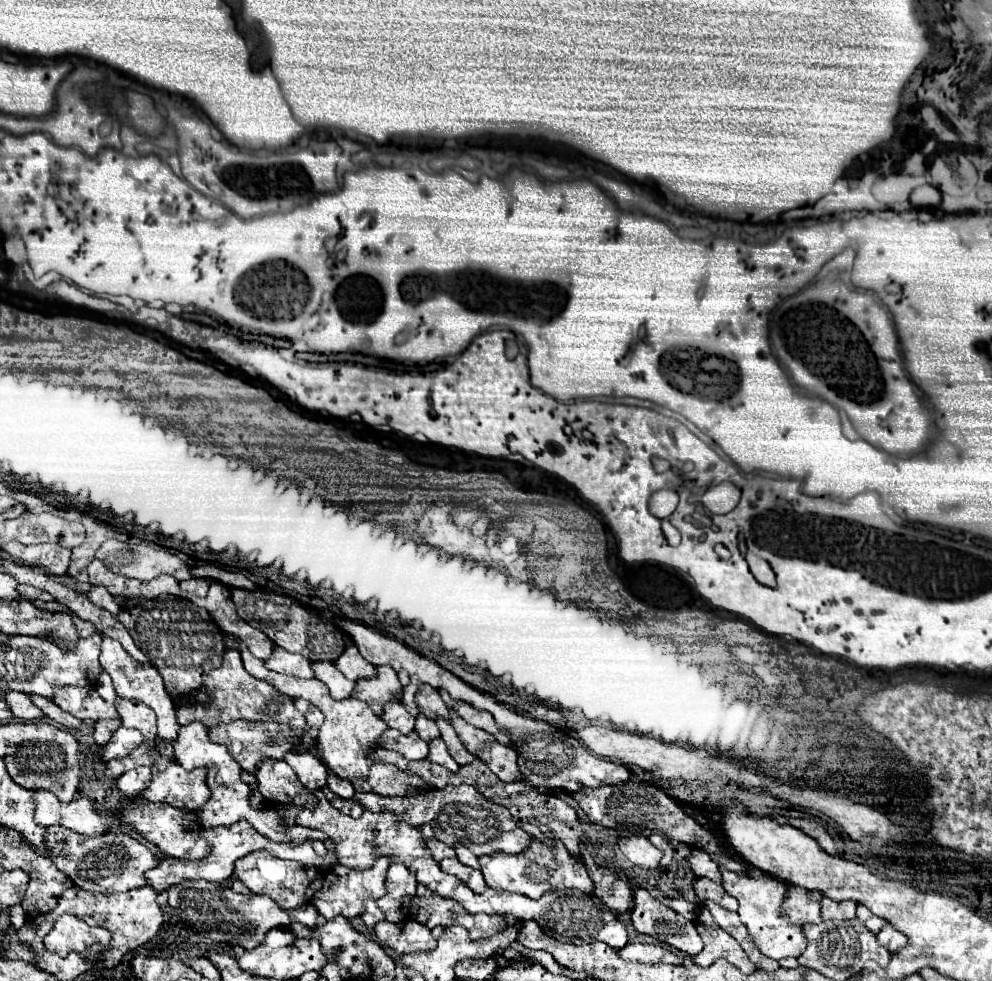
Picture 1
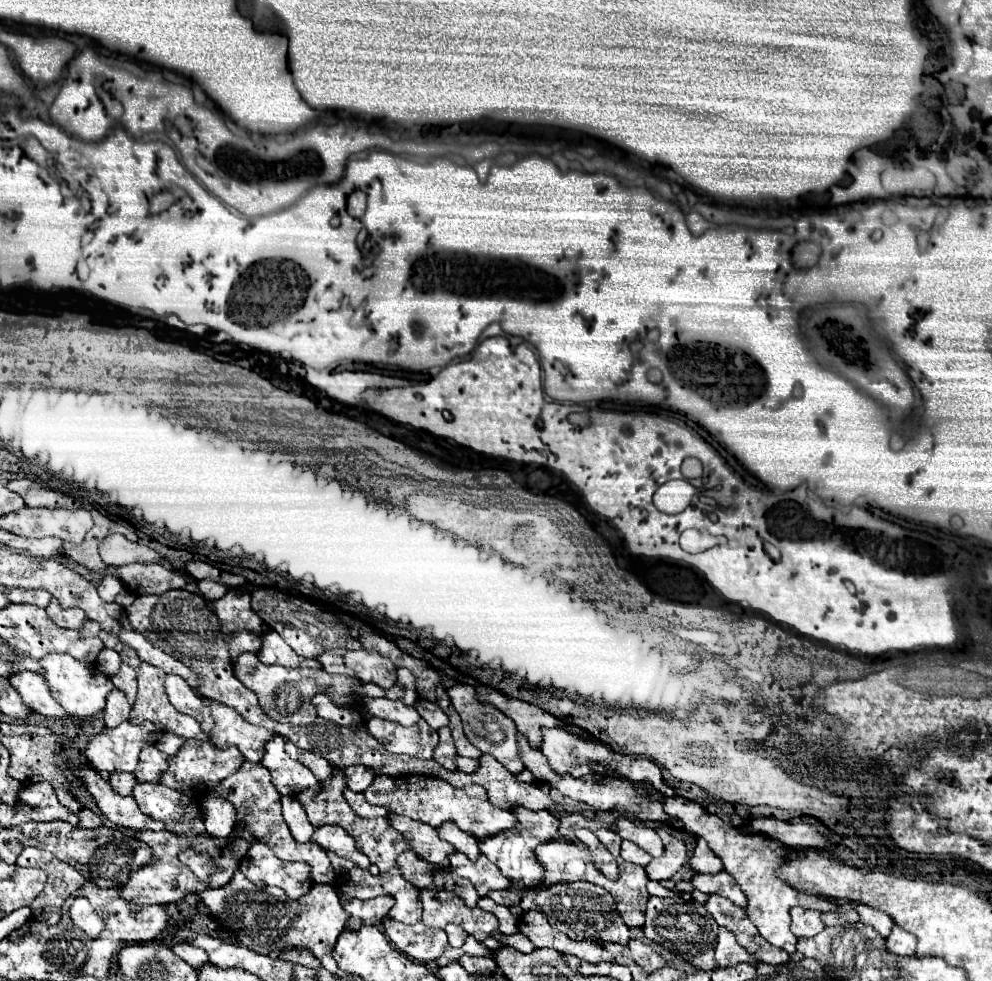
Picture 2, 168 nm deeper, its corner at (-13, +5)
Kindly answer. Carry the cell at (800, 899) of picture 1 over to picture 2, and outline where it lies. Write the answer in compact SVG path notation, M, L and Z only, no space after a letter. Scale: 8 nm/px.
M791 908L791 932L799 938L813 938L825 928L821 920L821 912L805 910L805 908Z

